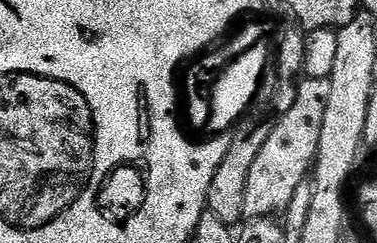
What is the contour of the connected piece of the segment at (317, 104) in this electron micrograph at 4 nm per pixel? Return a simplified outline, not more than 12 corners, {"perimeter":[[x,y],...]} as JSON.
{"perimeter":[[329,76],[298,81],[244,187],[244,218],[292,203],[318,155]]}

